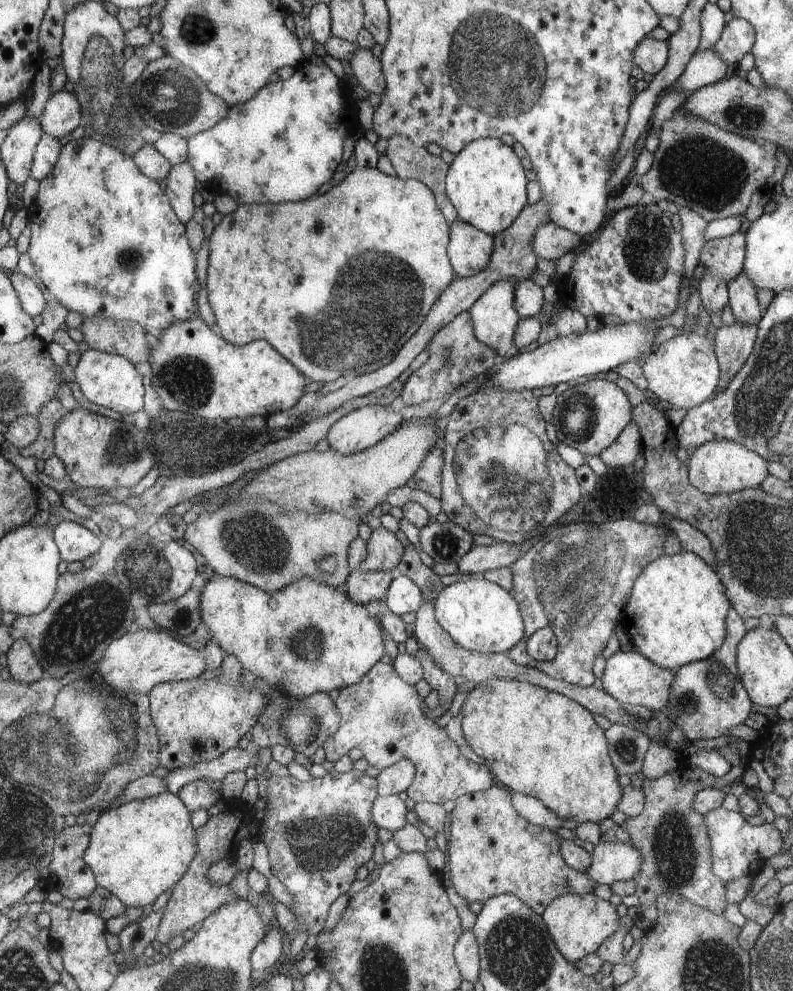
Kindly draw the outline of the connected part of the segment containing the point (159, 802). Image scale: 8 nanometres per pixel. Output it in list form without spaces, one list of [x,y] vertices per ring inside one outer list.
[[[165,791],[153,798],[134,800],[104,811],[91,827],[89,846],[83,855],[84,863],[92,870],[96,883],[116,896],[126,907],[154,905],[154,900],[162,892],[170,890],[183,879],[194,861],[198,836],[190,824],[190,812],[182,802],[179,796]]]

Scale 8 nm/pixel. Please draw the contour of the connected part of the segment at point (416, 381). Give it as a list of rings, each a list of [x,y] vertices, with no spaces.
[[[468,311],[459,313],[448,325],[437,331],[427,348],[430,356],[426,363],[405,380],[401,396],[406,405],[419,405],[440,398],[447,400],[459,387],[505,362],[494,347],[488,347],[476,336],[473,319]]]

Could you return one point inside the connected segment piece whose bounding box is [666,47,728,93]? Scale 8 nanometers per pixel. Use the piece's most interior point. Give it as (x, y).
(706, 67)

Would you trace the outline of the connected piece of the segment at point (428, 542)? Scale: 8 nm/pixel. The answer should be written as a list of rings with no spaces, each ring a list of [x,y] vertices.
[[[430,522],[420,529],[421,551],[430,555],[437,564],[458,564],[458,562],[473,548],[474,536],[453,524]]]

